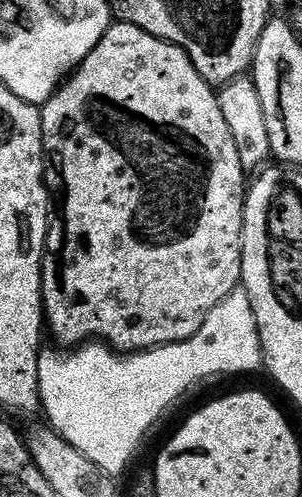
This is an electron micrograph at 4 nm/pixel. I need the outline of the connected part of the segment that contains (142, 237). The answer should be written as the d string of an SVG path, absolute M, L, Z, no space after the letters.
M114 20L105 28L105 33L99 39L99 43L95 43L95 47L91 47L91 51L87 51L85 58L78 63L77 68L72 73L62 80L57 90L40 106L40 110L41 151L45 154L45 187L55 198L56 208L57 205L61 208L61 238L57 242L53 242L53 239L46 240L45 252L41 263L41 304L48 332L50 329L62 341L60 344L65 347L76 346L86 339L100 339L104 344L120 351L122 354L139 353L147 349L154 349L157 345L172 345L174 341L186 341L191 335L195 335L195 331L199 331L203 319L207 319L209 312L231 290L238 288L241 280L241 224L243 223L247 173L246 170L241 168L239 151L235 151L235 139L231 139L231 131L227 131L227 119L223 119L223 111L219 111L219 103L217 102L214 86L204 81L199 75L199 71L195 71L191 59L181 50L181 46L159 39L155 35L143 31L143 27L135 27L135 23Z

